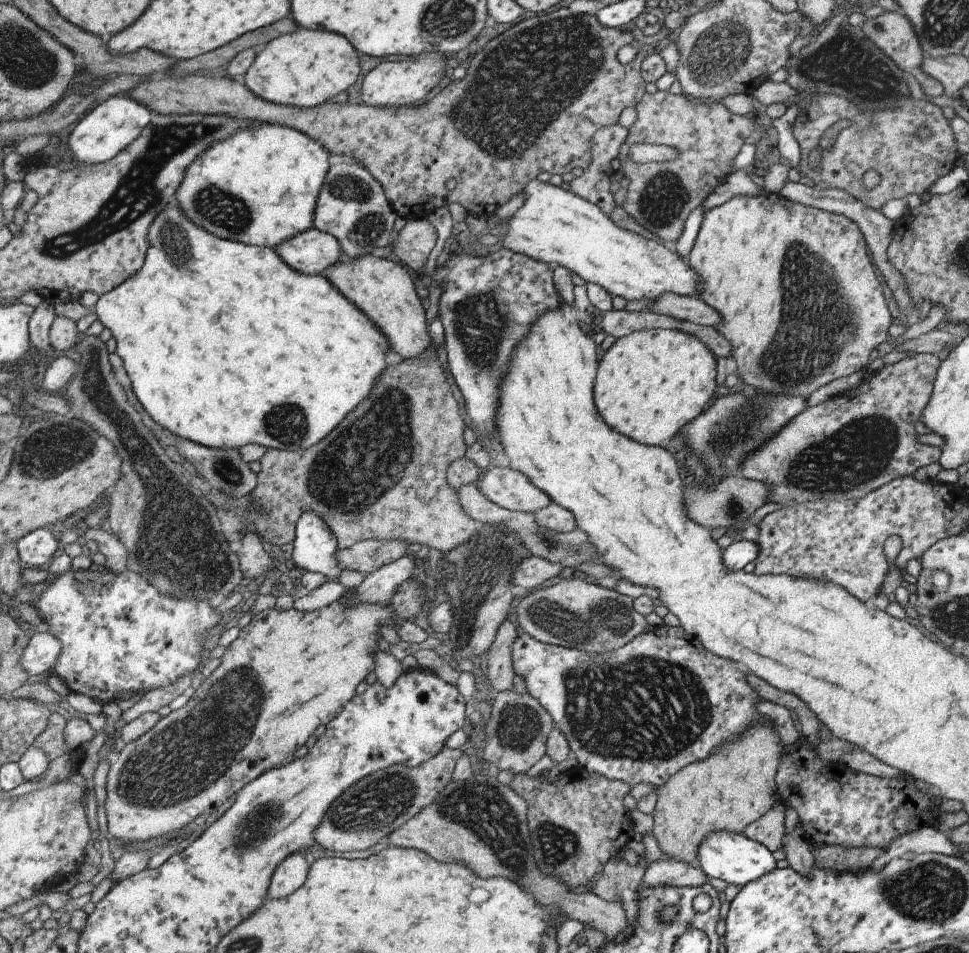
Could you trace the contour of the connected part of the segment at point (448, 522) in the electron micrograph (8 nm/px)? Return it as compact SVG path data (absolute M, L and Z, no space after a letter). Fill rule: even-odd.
M433 347L428 352L421 353L420 357L405 359L400 363L391 365L381 377L373 392L323 442L319 442L319 444L311 448L298 451L267 449L257 464L258 485L250 494L250 498L258 501L263 507L256 511L249 511L246 516L249 523L258 531L258 534L275 550L279 546L289 544L289 542L294 544L298 522L308 511L317 513L330 526L330 530L336 534L340 548L343 550L351 548L361 541L369 539L387 539L392 541L395 537L407 539L414 547L426 548L429 546L445 552L453 551L463 545L469 546L473 541L477 541L480 538L482 526L464 511L459 494L450 486L448 481L449 467L452 466L452 462L454 463L464 458L469 442L468 427L465 426L461 404L459 404L457 396L453 394L453 386L449 384L449 378L447 378L447 372L443 368L443 362L441 362L437 350Z

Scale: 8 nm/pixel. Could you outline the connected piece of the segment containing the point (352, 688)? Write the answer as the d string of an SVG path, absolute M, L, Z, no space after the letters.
M417 576L407 579L405 583L401 584L392 596L390 603L381 604L363 601L352 607L351 600L356 596L358 590L353 587L347 587L346 593L338 601L314 611L299 611L293 607L288 610L279 610L279 608L273 607L252 614L251 620L240 630L238 637L228 646L224 655L221 656L222 661L219 666L204 679L197 690L191 692L189 702L183 708L170 712L166 717L163 717L147 734L144 734L135 742L126 744L116 755L113 764L110 766L106 782L105 814L109 833L115 838L129 843L146 843L159 837L167 837L181 829L185 829L185 826L198 823L199 820L209 816L209 814L213 814L219 806L223 806L229 798L238 796L241 789L244 789L245 786L269 769L292 763L296 759L297 750L307 744L307 740L317 732L317 728L319 726L326 727L334 718L337 718L348 702L356 696L357 686L371 672L375 672L381 626L387 626L387 624L392 628L397 626L393 616L398 616L411 623L415 619L424 619L431 605L435 604L432 598L432 591L432 584Z

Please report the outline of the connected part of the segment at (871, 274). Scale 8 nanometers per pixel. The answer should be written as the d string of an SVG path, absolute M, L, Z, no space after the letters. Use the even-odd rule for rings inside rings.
M745 168L738 169L735 172L729 174L725 181L713 188L712 192L703 200L702 202L702 221L700 223L699 230L697 232L697 236L694 239L693 246L689 254L685 257L685 261L687 262L690 269L696 273L700 277L700 289L698 292L700 295L698 296L707 306L710 306L715 310L718 315L719 320L717 324L713 326L715 330L723 338L728 342L730 346L730 356L736 362L736 372L738 373L738 377L741 378L744 384L744 389L741 391L745 392L747 388L752 389L753 391L758 391L763 394L770 394L776 397L781 397L782 395L788 395L789 397L808 397L811 392L815 392L819 386L823 386L823 384L827 384L831 382L834 378L839 378L840 376L849 376L849 374L853 374L853 372L859 372L859 370L865 370L868 368L865 366L867 359L871 360L871 350L876 348L878 344L887 340L887 328L890 325L889 311L887 310L887 304L881 295L881 284L879 284L879 280L877 276L875 276L875 270L873 270L873 266L871 266L871 260L869 258L868 251L866 250L866 242L864 241L864 236L861 234L861 231L857 228L857 225L849 220L847 217L843 215L836 215L835 213L831 214L828 212L823 212L817 210L813 207L808 207L807 205L802 205L801 203L796 203L782 197L779 193L768 193L763 192L758 187L758 180L753 177L753 175L745 174Z

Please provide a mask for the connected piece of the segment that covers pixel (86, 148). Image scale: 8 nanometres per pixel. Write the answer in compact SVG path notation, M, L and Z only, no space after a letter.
M129 94L113 95L90 111L69 134L69 149L72 159L77 160L78 165L95 165L111 160L132 145L145 127L152 124L152 110Z

